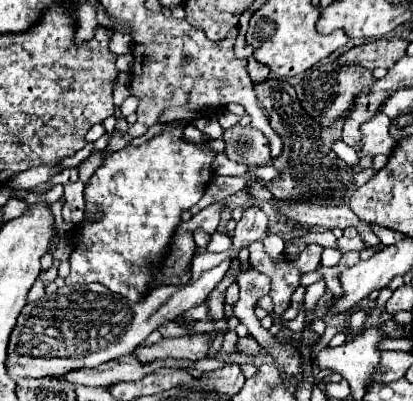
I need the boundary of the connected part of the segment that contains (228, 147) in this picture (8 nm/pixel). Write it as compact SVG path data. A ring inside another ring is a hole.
M235 125L227 129L223 133L223 141L225 141L225 155L235 163L243 163L249 167L261 167L273 161L269 153L269 141L265 139L261 131L257 131L251 125L247 127Z

